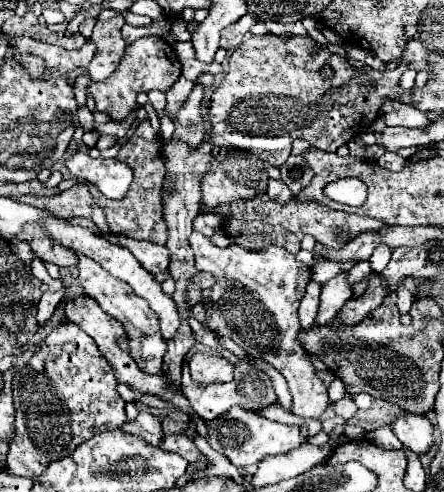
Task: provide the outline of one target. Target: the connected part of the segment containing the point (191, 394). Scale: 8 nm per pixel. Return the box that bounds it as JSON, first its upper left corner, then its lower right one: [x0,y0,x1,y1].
[182,361,276,421]

